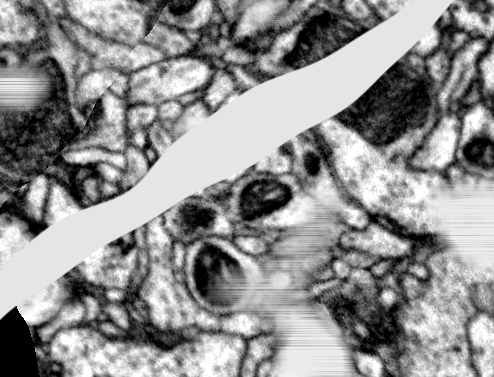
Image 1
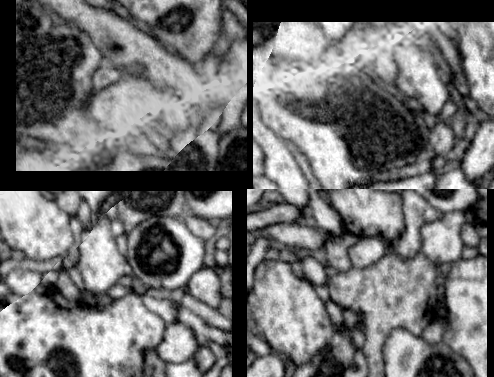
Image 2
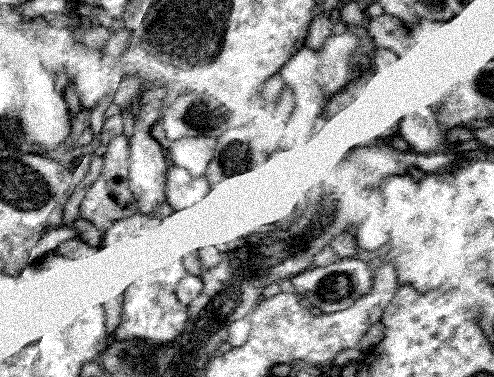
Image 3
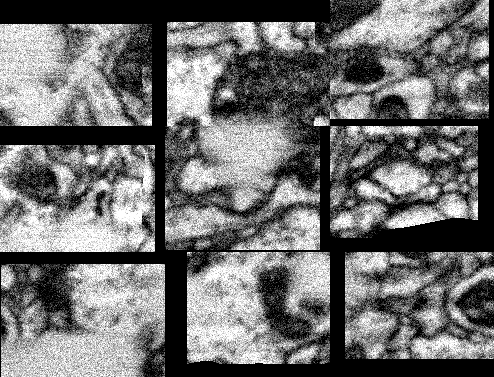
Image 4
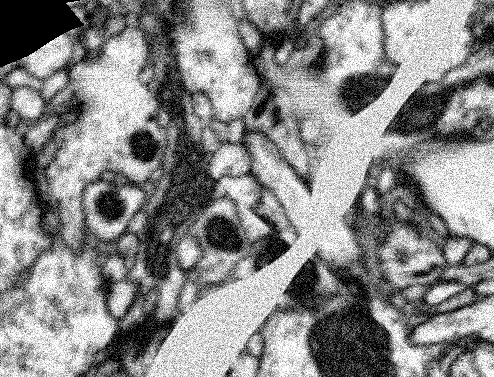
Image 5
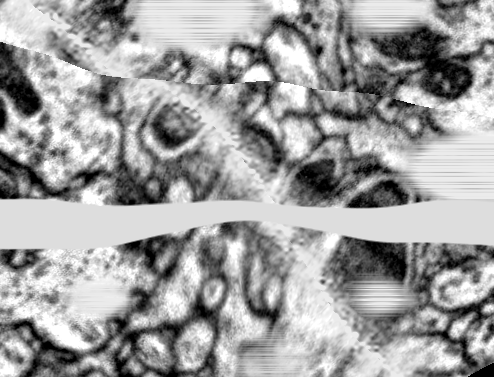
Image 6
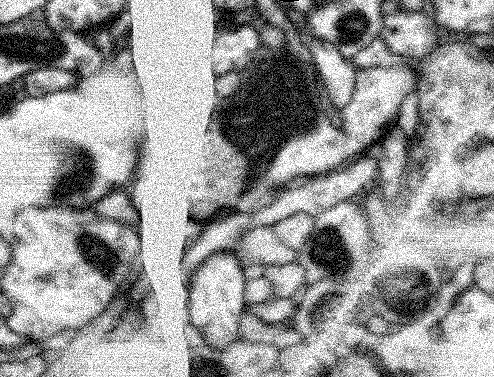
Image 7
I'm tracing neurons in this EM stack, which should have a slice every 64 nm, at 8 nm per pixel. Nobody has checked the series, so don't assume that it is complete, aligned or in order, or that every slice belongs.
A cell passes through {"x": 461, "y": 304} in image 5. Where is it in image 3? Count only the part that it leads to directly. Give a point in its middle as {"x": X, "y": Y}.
{"x": 47, "y": 3}

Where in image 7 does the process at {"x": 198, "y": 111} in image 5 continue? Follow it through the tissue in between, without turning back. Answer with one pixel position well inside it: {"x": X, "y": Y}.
{"x": 190, "y": 338}

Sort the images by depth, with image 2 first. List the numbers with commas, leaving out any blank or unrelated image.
2, 7, 1, 4, 6, 3, 5

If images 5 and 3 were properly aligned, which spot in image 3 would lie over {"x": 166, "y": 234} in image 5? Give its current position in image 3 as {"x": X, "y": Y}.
{"x": 307, "y": 231}

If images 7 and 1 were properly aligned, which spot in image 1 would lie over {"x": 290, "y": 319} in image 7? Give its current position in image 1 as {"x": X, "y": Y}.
{"x": 153, "y": 147}

